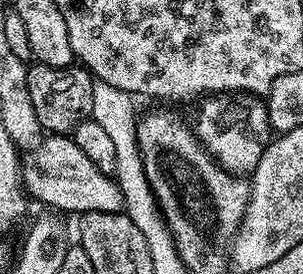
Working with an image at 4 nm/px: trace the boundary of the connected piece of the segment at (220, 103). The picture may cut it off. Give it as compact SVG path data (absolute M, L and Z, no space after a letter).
M244 92L235 96L208 96L200 104L194 129L201 144L223 170L241 176L251 175L258 160L262 160L262 152L270 141L267 105Z

